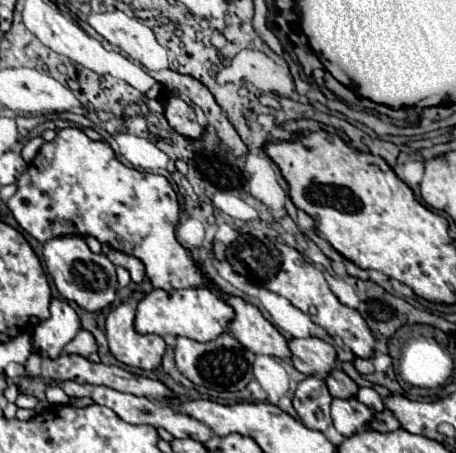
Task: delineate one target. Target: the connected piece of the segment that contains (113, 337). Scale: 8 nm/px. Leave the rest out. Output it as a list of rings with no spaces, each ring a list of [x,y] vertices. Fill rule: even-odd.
[[[133,293],[123,305],[107,315],[107,339],[111,353],[123,365],[153,371],[161,365],[165,341],[159,335],[139,335],[133,329],[135,305],[143,293]]]

